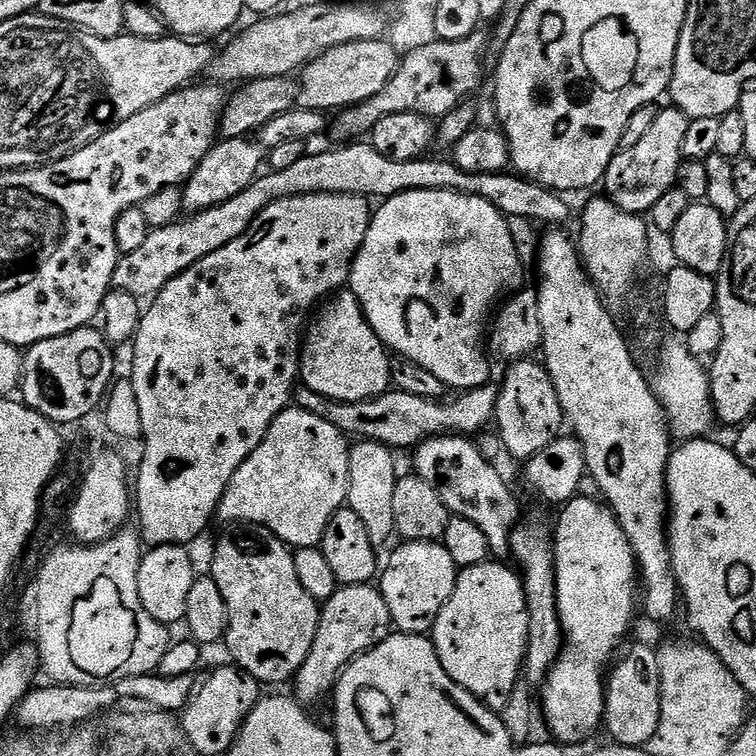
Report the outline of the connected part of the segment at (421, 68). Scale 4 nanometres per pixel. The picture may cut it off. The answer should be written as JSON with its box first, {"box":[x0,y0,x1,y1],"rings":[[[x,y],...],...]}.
{"box":[334,30,490,142],"rings":[[[484,30],[471,32],[461,40],[434,40],[429,45],[410,50],[402,56],[397,70],[382,90],[374,97],[346,107],[334,120],[336,132],[341,141],[348,142],[353,138],[364,138],[371,133],[382,118],[390,114],[422,114],[429,118],[443,118],[461,107],[464,100],[480,84],[480,75],[484,72],[484,51],[490,44],[490,36]]]}

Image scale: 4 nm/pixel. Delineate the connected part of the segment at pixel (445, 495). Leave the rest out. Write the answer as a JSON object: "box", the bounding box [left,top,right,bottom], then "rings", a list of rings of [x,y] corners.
{"box":[411,434,520,558],"rings":[[[445,434],[443,436],[430,436],[423,444],[417,444],[411,453],[412,464],[415,475],[422,478],[422,482],[428,483],[430,487],[438,494],[438,498],[442,498],[442,502],[448,508],[452,516],[461,516],[466,518],[466,522],[470,522],[474,526],[478,526],[478,530],[482,530],[482,534],[488,543],[488,551],[493,557],[504,558],[510,552],[510,541],[512,538],[512,529],[517,527],[520,514],[520,508],[516,502],[516,496],[508,489],[506,481],[500,477],[500,472],[493,461],[483,456],[481,450],[473,441],[466,436],[458,436],[455,434]]]}

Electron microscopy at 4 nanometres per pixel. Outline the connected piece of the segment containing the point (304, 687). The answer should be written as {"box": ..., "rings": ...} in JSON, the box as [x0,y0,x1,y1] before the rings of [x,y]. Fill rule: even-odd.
{"box":[295,584,394,706],"rings":[[[346,584],[337,587],[336,593],[330,599],[323,601],[318,622],[318,634],[314,634],[314,646],[310,646],[310,654],[306,654],[306,662],[296,672],[295,699],[305,706],[313,706],[320,699],[327,697],[335,689],[336,679],[340,677],[345,666],[370,651],[375,644],[380,644],[393,631],[394,625],[390,606],[386,606],[386,598],[380,593],[379,587],[372,584]]]}

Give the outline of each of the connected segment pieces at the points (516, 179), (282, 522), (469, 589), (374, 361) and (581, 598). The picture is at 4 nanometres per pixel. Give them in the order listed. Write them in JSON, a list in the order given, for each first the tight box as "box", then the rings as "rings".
[{"box":[112,142,572,298],"rings":[[[348,142],[340,147],[344,148],[316,152],[313,156],[312,153],[305,154],[298,158],[298,162],[294,162],[294,166],[286,166],[286,170],[265,171],[257,175],[256,181],[246,186],[242,194],[213,208],[185,215],[174,224],[151,229],[146,242],[142,242],[138,250],[130,250],[117,259],[112,275],[112,288],[137,298],[155,298],[168,283],[178,278],[178,274],[190,270],[190,266],[202,262],[202,258],[206,258],[214,250],[222,250],[222,246],[234,242],[234,238],[243,234],[254,222],[256,215],[266,210],[266,206],[270,206],[275,200],[306,194],[325,192],[387,198],[414,190],[446,190],[486,198],[486,202],[490,202],[490,206],[494,206],[503,216],[528,219],[537,225],[564,226],[572,216],[563,195],[553,192],[551,188],[543,188],[541,184],[533,184],[508,170],[494,174],[470,174],[466,170],[458,170],[458,166],[450,158],[394,162],[394,158],[378,154],[371,142]]]},{"box":[218,406,350,550],"rings":[[[289,406],[280,412],[270,426],[270,430],[266,430],[266,438],[262,438],[262,442],[250,454],[250,458],[246,458],[246,462],[242,462],[242,466],[238,466],[238,470],[234,474],[234,478],[230,478],[230,486],[226,486],[226,494],[220,500],[218,509],[219,519],[232,520],[228,522],[239,522],[244,526],[259,526],[273,532],[282,543],[291,546],[293,549],[312,550],[319,545],[324,539],[324,531],[330,522],[330,518],[334,518],[334,514],[339,508],[345,507],[348,498],[348,450],[350,447],[349,437],[339,432],[334,426],[330,426],[330,422],[326,422],[322,418],[318,418],[318,414],[310,414],[305,408]]]},{"box":[430,562,528,710],"rings":[[[485,562],[478,566],[459,569],[456,577],[456,585],[454,586],[454,594],[450,594],[446,606],[442,606],[442,610],[437,614],[436,624],[433,626],[430,633],[432,645],[436,647],[438,658],[442,662],[442,666],[450,679],[458,686],[462,686],[466,689],[470,695],[477,696],[486,707],[493,710],[503,710],[506,706],[506,702],[510,698],[510,694],[514,690],[517,680],[521,677],[522,667],[524,665],[524,651],[528,645],[528,607],[526,606],[526,598],[524,597],[524,581],[520,579],[519,575],[517,575],[511,567],[508,569],[502,564],[504,563]]]},{"box":[299,290,389,401],"rings":[[[350,290],[338,292],[317,309],[302,340],[299,377],[306,388],[328,400],[366,401],[389,391],[389,353],[369,326]]]},{"box":[542,495,638,746],"rings":[[[577,495],[575,500],[569,500],[559,509],[560,521],[556,524],[556,532],[554,531],[556,593],[564,640],[556,664],[548,671],[548,677],[542,685],[542,711],[551,739],[564,746],[580,744],[583,740],[590,739],[596,731],[601,731],[604,722],[606,669],[621,651],[620,643],[627,638],[636,612],[638,616],[638,569],[632,547],[611,508],[599,499],[591,500],[584,495]]]}]

